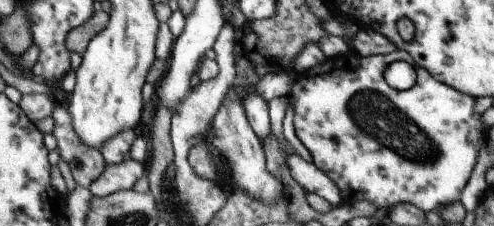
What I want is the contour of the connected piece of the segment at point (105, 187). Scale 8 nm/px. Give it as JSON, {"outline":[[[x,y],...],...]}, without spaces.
{"outline":[[[132,158],[125,159],[122,163],[106,165],[101,178],[90,185],[90,191],[95,197],[106,197],[117,190],[131,190],[144,173],[144,165]]]}

